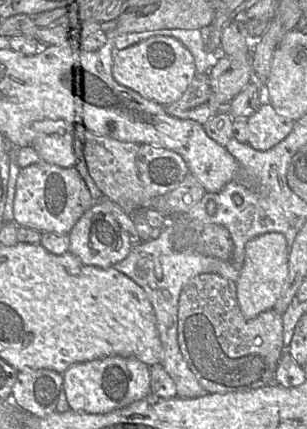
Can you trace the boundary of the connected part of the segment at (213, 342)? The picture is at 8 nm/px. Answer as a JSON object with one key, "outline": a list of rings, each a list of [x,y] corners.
{"outline":[[[203,273],[191,278],[183,286],[178,309],[178,343],[189,369],[208,393],[248,391],[274,383],[283,354],[283,340],[283,315],[275,309],[264,311],[252,319],[243,316],[236,282],[218,274]]]}

